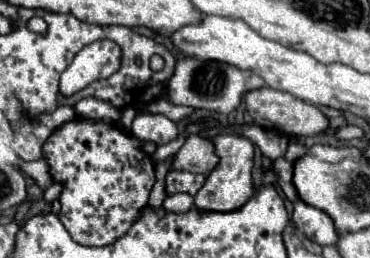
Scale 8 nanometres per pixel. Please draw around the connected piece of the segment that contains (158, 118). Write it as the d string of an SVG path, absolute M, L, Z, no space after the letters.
M150 113L136 115L130 131L142 141L154 141L158 145L164 145L178 135L178 127L174 121L170 121L164 115L150 115Z

